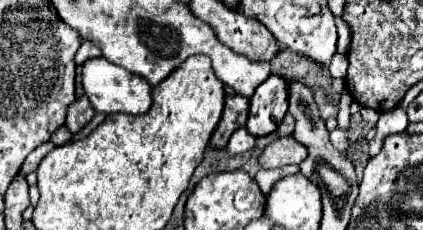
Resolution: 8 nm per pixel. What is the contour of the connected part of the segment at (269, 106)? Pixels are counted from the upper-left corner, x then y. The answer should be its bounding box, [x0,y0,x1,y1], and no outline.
[246,75,288,137]

